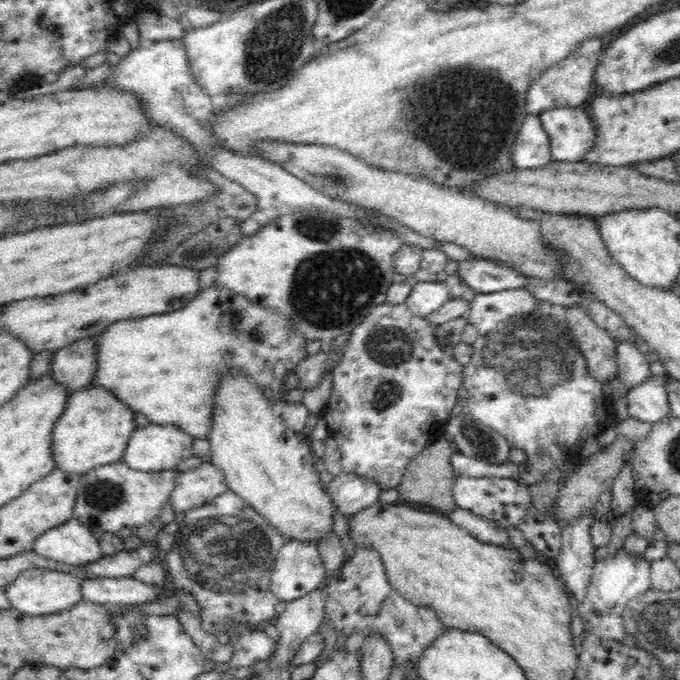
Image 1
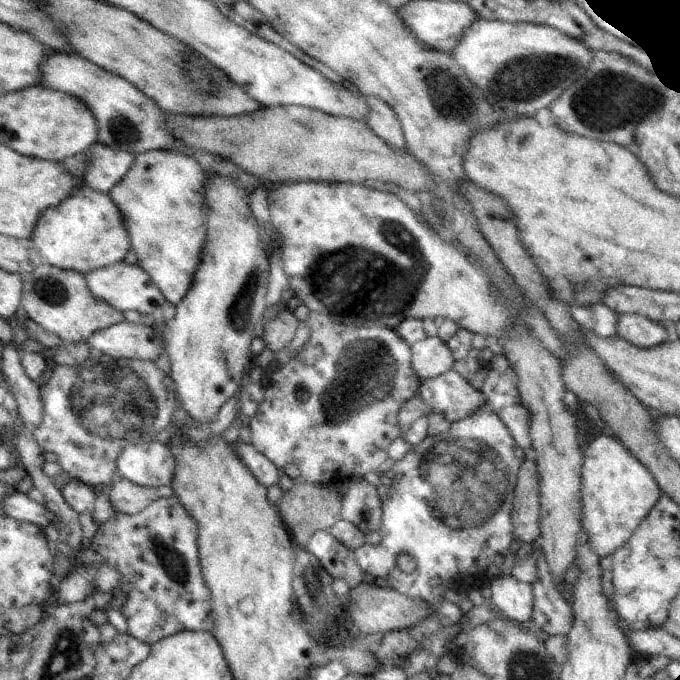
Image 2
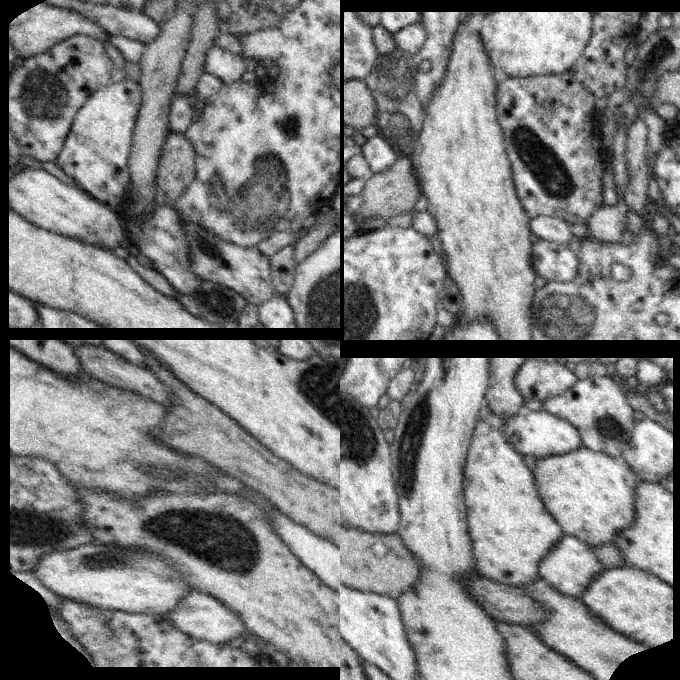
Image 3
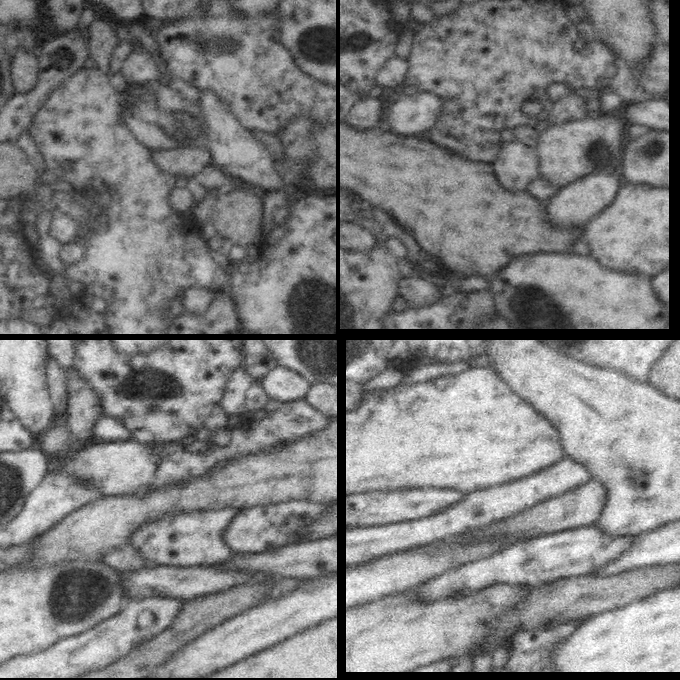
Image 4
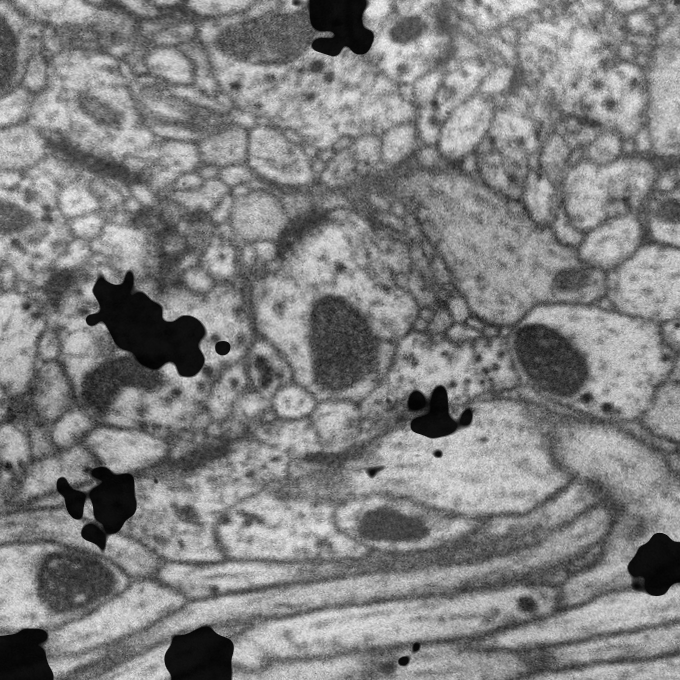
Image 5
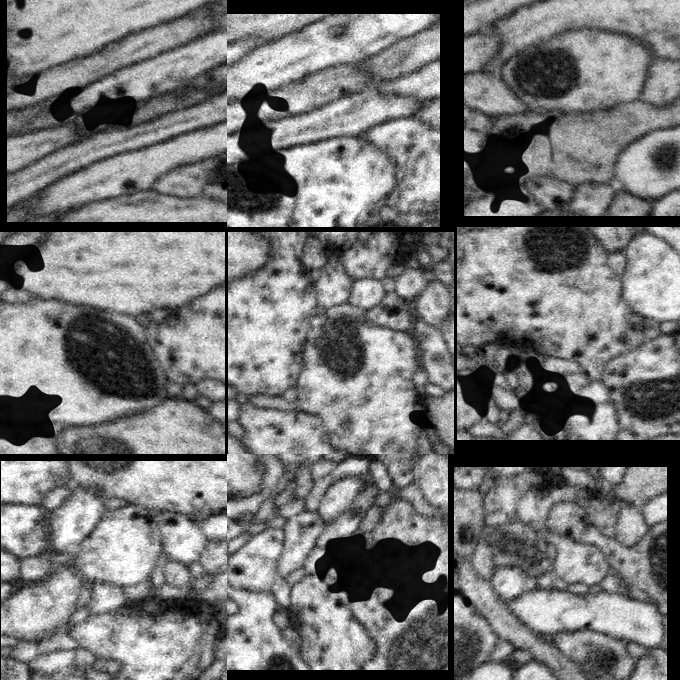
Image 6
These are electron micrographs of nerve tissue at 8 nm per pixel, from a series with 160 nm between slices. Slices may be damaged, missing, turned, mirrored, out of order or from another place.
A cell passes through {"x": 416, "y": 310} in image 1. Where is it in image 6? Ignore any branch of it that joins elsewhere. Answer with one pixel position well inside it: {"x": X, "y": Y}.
{"x": 365, "y": 294}

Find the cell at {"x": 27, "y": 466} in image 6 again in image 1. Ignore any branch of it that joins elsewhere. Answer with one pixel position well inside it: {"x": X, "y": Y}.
{"x": 96, "y": 424}

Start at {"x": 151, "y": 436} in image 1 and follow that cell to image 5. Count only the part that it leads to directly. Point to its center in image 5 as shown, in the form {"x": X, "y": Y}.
{"x": 608, "y": 246}

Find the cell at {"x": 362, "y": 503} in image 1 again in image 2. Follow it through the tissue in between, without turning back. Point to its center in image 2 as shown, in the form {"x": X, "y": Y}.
{"x": 261, "y": 469}

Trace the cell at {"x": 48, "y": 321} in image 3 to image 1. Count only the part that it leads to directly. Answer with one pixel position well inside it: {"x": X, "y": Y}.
{"x": 570, "y": 133}

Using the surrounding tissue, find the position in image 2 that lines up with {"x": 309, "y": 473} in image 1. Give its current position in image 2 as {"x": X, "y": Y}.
{"x": 227, "y": 412}

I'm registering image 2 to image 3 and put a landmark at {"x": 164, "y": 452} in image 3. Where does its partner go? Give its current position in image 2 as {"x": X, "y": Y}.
{"x": 530, "y": 191}

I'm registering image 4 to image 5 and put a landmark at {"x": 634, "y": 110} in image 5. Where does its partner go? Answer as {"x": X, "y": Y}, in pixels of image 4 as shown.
{"x": 604, "y": 66}

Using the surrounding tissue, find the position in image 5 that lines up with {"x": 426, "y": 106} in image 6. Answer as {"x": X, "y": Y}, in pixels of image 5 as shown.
{"x": 194, "y": 574}

